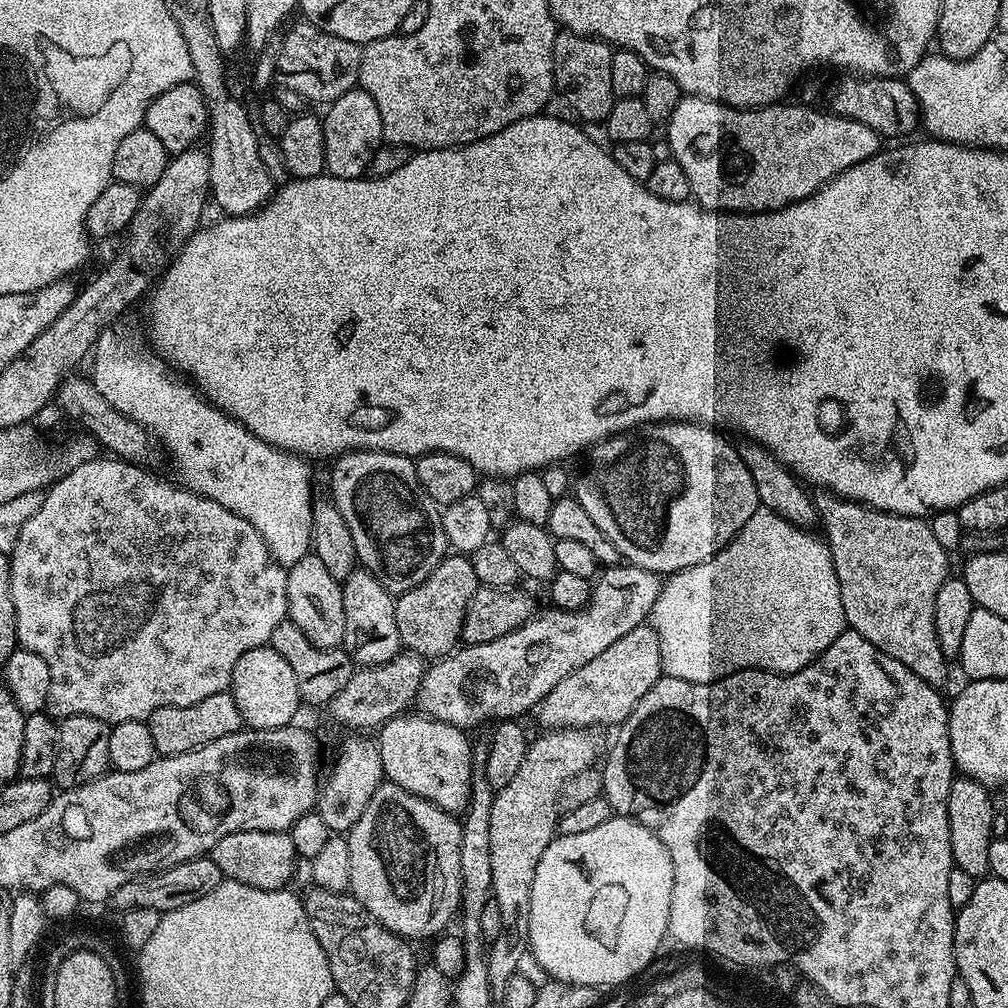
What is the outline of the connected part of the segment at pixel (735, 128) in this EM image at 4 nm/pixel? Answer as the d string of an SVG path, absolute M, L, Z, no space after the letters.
M681 95L680 101L670 114L666 122L666 137L672 151L672 159L682 166L686 178L690 178L691 199L699 204L705 212L773 212L779 208L785 208L787 204L796 204L802 198L814 194L820 187L833 180L838 174L850 170L858 162L866 162L874 153L881 151L882 137L870 126L862 126L862 122L851 120L845 116L835 116L833 112L816 108L803 108L800 104L788 104L789 102L777 102L762 108L731 108L730 105L719 100L707 100L701 96Z

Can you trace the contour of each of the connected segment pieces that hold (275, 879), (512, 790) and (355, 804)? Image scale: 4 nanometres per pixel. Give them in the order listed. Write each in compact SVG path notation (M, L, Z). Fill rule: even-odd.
M242 830L226 834L212 847L210 859L218 866L225 880L242 882L258 890L284 890L289 887L288 879L296 868L298 857L294 850L291 831L271 832L270 830Z
M553 728L541 733L537 740L535 737L529 743L526 758L522 758L522 766L518 766L514 778L510 778L510 782L506 782L506 786L493 795L490 806L490 878L492 898L502 917L502 930L498 930L498 938L487 945L486 959L492 995L496 998L503 997L506 982L517 975L518 962L525 960L530 952L530 890L534 886L534 870L538 870L538 862L546 846L550 846L558 832L558 790L562 790L562 782L566 782L566 778L574 778L578 770L586 770L597 763L596 740L588 728Z
M352 734L348 741L340 748L328 777L323 777L318 788L315 811L319 812L322 822L326 822L329 833L347 834L362 818L362 810L370 802L374 790L385 783L384 767L380 757L380 749L375 743L367 740L367 735Z

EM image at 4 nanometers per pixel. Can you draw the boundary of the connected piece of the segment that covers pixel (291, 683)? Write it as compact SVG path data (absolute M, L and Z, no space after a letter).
M271 646L246 650L238 658L238 666L234 666L231 694L238 706L241 721L249 729L270 730L271 728L286 728L293 723L296 711L302 708L298 678L294 678L294 670L278 650Z

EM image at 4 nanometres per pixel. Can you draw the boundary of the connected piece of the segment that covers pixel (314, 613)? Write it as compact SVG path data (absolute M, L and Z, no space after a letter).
M314 554L304 556L298 562L294 562L288 569L288 581L286 582L286 598L288 599L288 615L287 619L294 622L294 626L298 626L298 630L302 630L302 634L306 634L306 638L310 638L310 642L314 642L314 646L319 648L339 648L344 643L344 631L346 630L346 614L344 613L344 590L341 581L336 580L330 574L330 570L326 570L326 565L322 563L322 558L318 558Z

